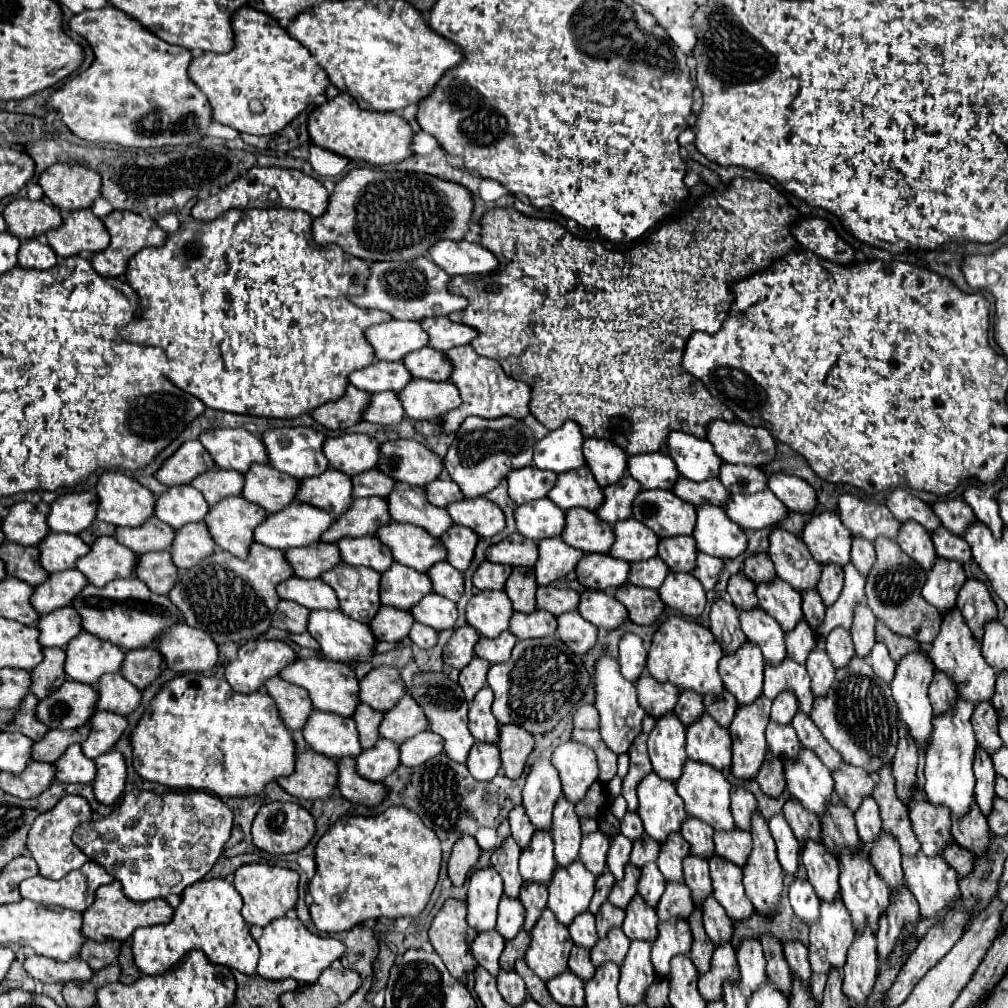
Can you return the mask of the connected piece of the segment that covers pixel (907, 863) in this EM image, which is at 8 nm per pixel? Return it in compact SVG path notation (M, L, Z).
M921 851L919 855L903 855L903 871L909 891L921 907L921 915L933 917L959 899L957 873L941 855L927 857Z

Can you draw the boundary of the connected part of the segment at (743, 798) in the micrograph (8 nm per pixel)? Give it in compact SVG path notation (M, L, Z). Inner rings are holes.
M737 787L731 793L731 813L739 829L745 829L745 831L751 829L751 815L755 809L757 809L757 799L749 789Z

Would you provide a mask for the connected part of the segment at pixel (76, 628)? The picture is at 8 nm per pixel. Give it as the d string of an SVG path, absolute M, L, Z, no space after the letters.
M61 607L47 615L39 615L39 643L43 647L65 647L81 631L79 615L73 607Z

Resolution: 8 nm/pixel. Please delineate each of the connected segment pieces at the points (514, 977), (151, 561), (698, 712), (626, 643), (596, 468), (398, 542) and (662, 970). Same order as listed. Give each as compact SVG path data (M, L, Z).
M501 969L497 975L497 989L503 995L503 999L513 1007L521 1005L527 999L525 983L515 971L503 971Z
M151 551L147 555L137 555L135 577L141 579L153 593L167 595L175 585L177 567L167 551Z
M681 691L679 701L675 705L675 715L681 719L681 723L687 727L695 719L703 715L703 697L695 695L695 691Z
M625 633L619 641L619 665L623 677L635 683L645 669L645 659L647 659L647 651L643 647L641 637L633 633Z
M585 439L583 457L599 487L617 483L627 469L627 453L609 439Z
M387 523L379 527L375 537L391 549L391 555L401 565L407 565L419 573L425 573L433 563L445 559L445 547L437 537L415 525Z
M659 923L657 939L653 941L651 961L657 971L657 975L667 977L669 975L669 963L675 955L685 955L691 949L691 931L689 923Z

